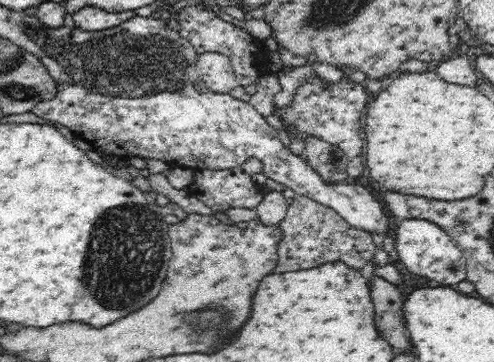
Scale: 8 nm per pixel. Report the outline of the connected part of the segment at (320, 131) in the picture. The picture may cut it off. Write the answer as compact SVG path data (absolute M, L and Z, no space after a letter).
M312 78L297 89L295 100L292 108L285 110L275 110L274 113L280 113L284 119L285 128L288 123L295 123L299 126L301 137L313 135L325 142L334 145L336 150L346 153L346 157L352 161L348 163L347 174L352 177L362 175L362 147L364 147L364 139L362 139L362 113L366 111L366 103L368 103L368 93L366 93L365 84L357 84L356 82L338 82L333 83L329 88L322 88L322 78Z

